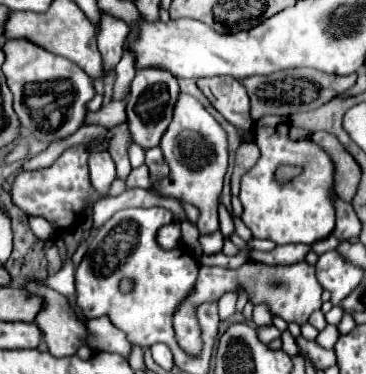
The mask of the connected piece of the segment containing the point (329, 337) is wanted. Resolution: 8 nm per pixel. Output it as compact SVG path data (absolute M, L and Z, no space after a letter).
M327 325L327 327L319 333L315 341L323 347L323 349L333 349L333 345L337 343L337 339L339 339L339 331L337 331L337 327Z

